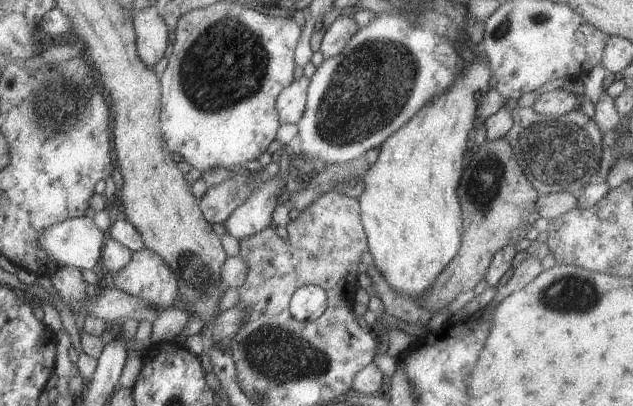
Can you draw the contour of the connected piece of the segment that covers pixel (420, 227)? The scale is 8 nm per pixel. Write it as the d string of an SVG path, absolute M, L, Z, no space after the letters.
M476 55L474 59L465 61L456 83L442 95L430 99L408 123L392 133L382 143L376 162L360 178L364 182L364 189L358 203L374 264L394 291L410 299L420 299L460 249L465 227L462 227L464 219L458 199L458 183L464 177L463 159L468 152L468 133L478 117L476 112L480 102L491 89L490 77L493 77L493 73L486 57Z

